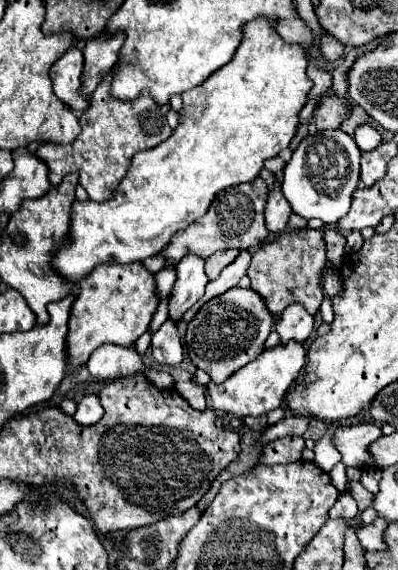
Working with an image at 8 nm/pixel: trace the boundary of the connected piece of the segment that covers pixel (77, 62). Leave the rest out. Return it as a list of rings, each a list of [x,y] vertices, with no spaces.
[[[78,47],[68,49],[60,57],[60,61],[56,61],[56,65],[52,65],[50,69],[54,93],[60,99],[64,99],[76,115],[82,115],[90,105],[90,99],[82,95],[80,91],[82,89],[82,69],[84,69],[84,57]]]

